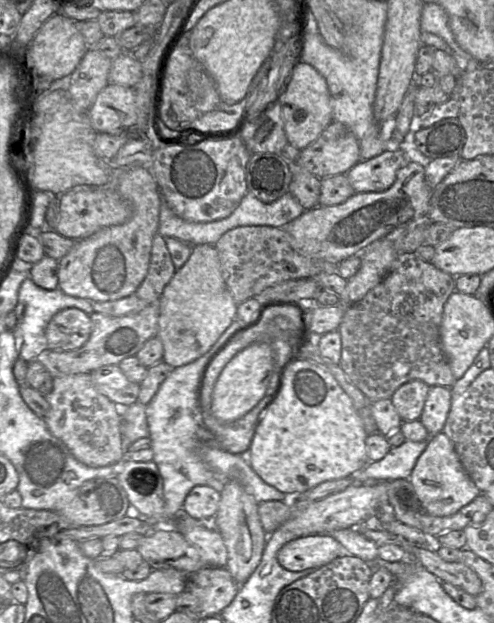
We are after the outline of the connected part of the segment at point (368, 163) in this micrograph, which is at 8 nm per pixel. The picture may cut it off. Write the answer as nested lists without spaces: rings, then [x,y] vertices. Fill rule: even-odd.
[[[389,149],[373,158],[361,160],[346,173],[356,193],[381,192],[394,184],[398,170],[408,163],[403,150]]]

